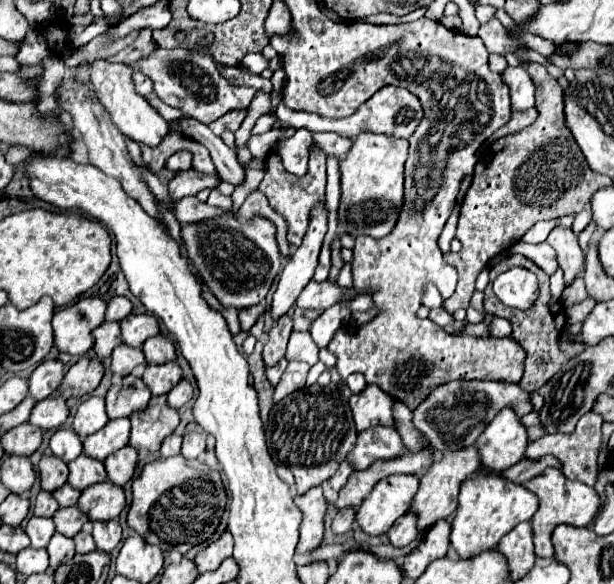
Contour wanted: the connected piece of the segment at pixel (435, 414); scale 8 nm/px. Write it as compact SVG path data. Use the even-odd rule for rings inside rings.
M472 380L472 382L450 382L432 390L430 398L414 410L414 426L432 442L432 446L442 452L462 450L472 446L482 430L494 420L502 408L512 408L518 418L532 412L530 394L524 392L518 384L510 382L492 382L492 380Z

